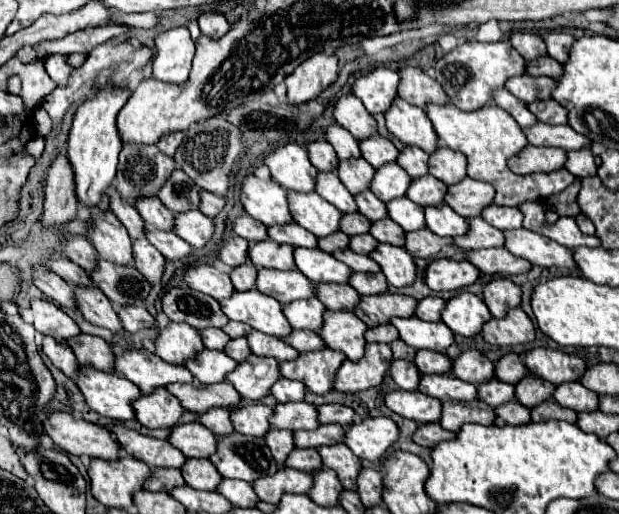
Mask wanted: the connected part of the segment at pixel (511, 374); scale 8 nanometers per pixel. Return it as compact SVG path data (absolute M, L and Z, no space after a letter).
M508 353L508 355L504 355L504 357L496 363L496 377L498 377L500 381L506 381L506 383L510 383L510 385L516 385L518 379L522 379L522 377L526 377L526 375L530 375L530 371L528 371L526 365L522 363L520 355L516 355L516 353Z

